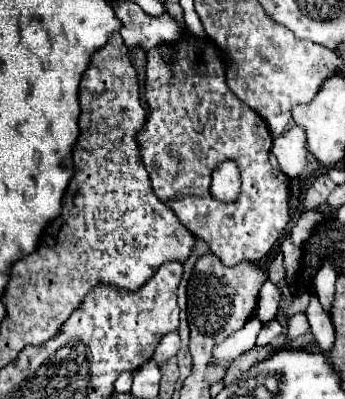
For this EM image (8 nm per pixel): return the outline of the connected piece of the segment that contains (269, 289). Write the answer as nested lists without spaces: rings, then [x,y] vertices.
[[[267,280],[261,288],[261,296],[259,296],[259,306],[257,306],[257,318],[261,322],[273,320],[277,316],[279,310],[279,302],[281,302],[281,288],[277,284],[273,284],[271,280]]]

